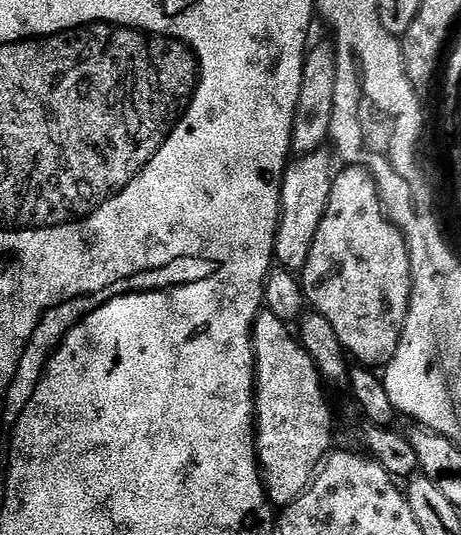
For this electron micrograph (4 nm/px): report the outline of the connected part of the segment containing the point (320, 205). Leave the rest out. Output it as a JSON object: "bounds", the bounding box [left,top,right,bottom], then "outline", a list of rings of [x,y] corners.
{"bounds":[275,148,335,272],"outline":[[[322,148],[294,157],[286,166],[281,179],[281,219],[275,236],[275,262],[278,267],[299,272],[307,264],[307,256],[311,256],[311,244],[315,244],[315,232],[319,232],[319,224],[331,200],[335,177],[333,162],[334,155]]]}

